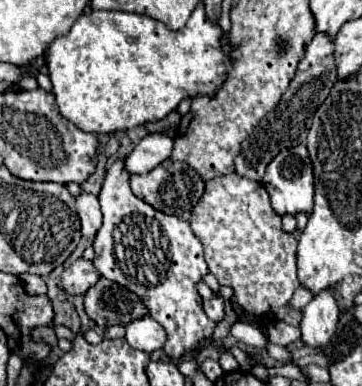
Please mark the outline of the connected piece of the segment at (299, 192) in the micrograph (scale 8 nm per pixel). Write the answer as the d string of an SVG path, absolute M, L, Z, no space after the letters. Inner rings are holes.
M304 144L294 146L294 148L284 148L270 160L266 166L266 176L262 178L264 188L270 194L272 208L282 216L282 214L298 214L306 212L310 214L314 208L314 176L312 176L312 162L308 156L308 150Z

